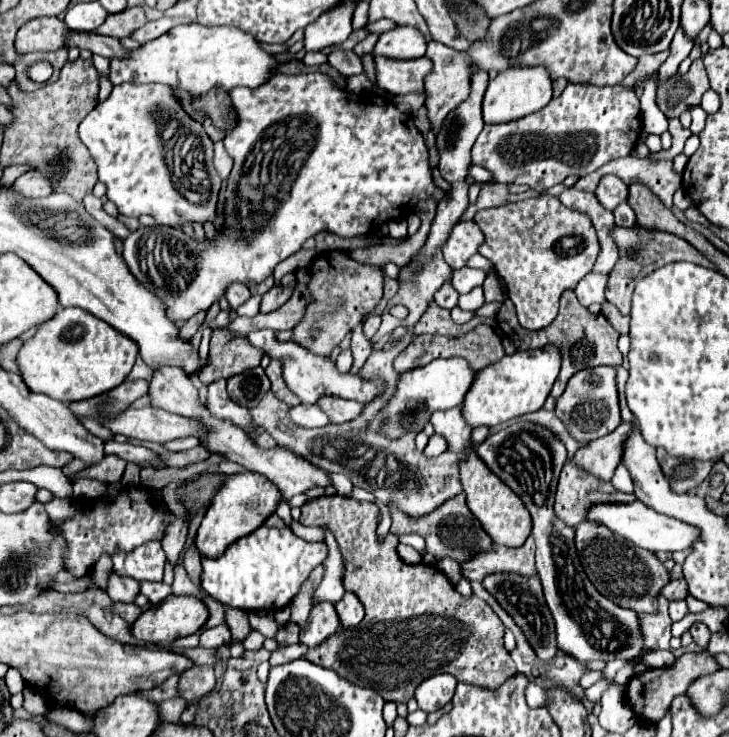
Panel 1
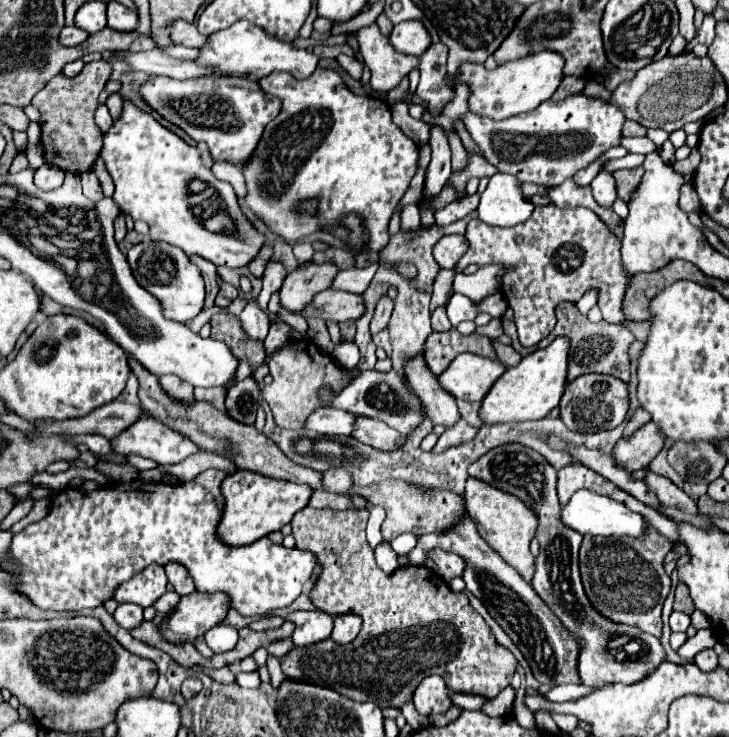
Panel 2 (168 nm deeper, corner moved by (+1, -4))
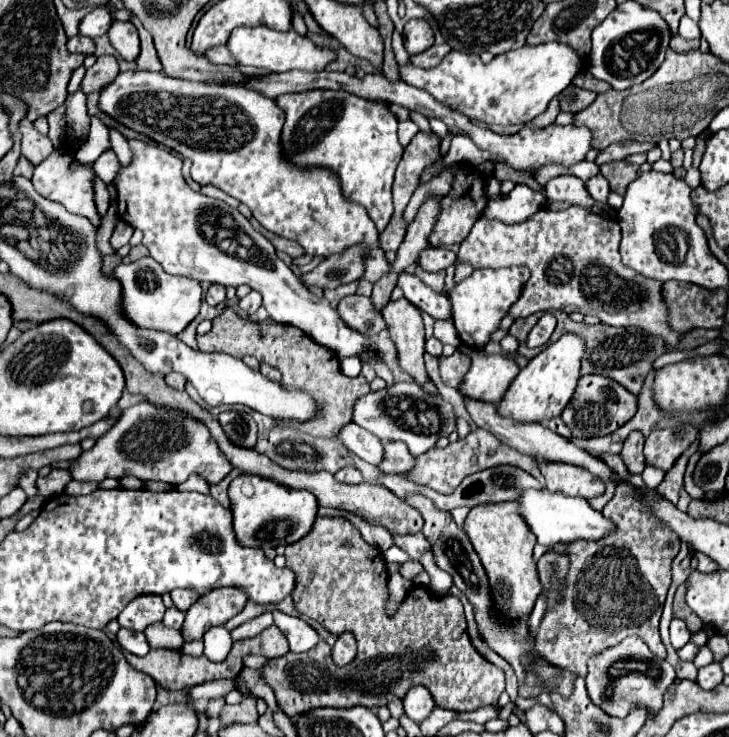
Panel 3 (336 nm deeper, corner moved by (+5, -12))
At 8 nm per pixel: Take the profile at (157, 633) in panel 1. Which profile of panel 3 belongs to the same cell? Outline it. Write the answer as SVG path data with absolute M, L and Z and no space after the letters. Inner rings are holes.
M217 588L203 594L197 604L185 616L185 640L201 640L211 626L221 626L229 618L237 616L247 604L247 596L241 588Z

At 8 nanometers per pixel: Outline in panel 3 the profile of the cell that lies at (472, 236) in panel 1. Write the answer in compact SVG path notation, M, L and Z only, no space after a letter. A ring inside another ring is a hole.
M429 246L429 248L421 250L417 262L427 272L439 272L439 270L445 270L451 264L455 264L455 258L457 258L457 254L447 248L431 248Z

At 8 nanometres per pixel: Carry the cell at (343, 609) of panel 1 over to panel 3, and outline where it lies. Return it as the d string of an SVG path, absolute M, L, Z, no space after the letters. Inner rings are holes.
M341 634L337 636L337 642L333 646L333 662L337 666L347 666L349 662L353 662L357 654L357 642L353 638L353 634Z

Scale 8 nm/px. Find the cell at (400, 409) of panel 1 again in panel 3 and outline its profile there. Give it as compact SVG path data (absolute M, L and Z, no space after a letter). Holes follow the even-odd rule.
M467 346L459 350L471 357L471 370L459 392L463 396L473 396L475 400L499 402L521 370L515 360L505 354L487 354Z

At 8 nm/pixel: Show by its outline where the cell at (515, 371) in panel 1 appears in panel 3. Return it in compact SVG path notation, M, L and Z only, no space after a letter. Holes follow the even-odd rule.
M565 334L551 346L547 346L539 356L535 356L513 380L509 392L499 402L503 416L513 416L513 420L521 422L539 422L545 424L547 420L561 416L563 408L573 398L577 382L581 378L581 360L585 352L585 340L577 334Z

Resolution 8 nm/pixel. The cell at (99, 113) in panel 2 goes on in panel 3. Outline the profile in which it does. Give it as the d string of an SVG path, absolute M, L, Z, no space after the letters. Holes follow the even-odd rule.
M107 150L107 152L103 152L103 154L95 160L93 168L95 168L95 174L97 174L105 184L113 184L117 172L121 170L121 164L119 164L115 152L113 152L113 150Z

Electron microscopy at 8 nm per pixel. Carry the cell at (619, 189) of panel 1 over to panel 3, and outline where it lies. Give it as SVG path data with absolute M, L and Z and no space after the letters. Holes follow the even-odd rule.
M597 174L597 176L593 176L593 178L589 178L587 182L585 182L585 188L587 188L587 192L593 196L593 200L597 200L597 202L601 202L601 204L605 204L607 202L607 196L609 196L609 182L605 180L605 176L603 174Z

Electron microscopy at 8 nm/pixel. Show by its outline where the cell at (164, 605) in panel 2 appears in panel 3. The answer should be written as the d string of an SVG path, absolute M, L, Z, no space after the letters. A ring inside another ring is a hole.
M169 608L165 612L165 618L163 618L163 624L167 628L175 628L175 630L181 630L183 628L183 622L185 622L185 612L177 610L177 608Z

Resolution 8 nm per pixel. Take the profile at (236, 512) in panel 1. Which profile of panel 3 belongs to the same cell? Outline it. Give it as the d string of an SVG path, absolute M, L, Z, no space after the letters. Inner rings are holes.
M243 474L229 486L233 528L239 544L251 548L277 548L287 546L307 536L317 518L319 502L309 490L291 490L273 480Z

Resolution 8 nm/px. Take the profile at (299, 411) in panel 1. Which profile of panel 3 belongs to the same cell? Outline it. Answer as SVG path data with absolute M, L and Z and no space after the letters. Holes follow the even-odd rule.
M351 422L351 424L347 424L339 432L339 438L343 440L343 444L353 454L357 454L359 458L363 458L365 462L369 462L373 466L379 466L381 464L381 460L383 460L383 444L371 432L363 430L361 426L357 426L357 424Z

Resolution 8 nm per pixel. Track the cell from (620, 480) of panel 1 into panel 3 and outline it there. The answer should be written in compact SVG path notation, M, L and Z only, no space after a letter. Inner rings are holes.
M647 466L645 470L643 470L643 480L645 480L645 484L651 488L651 490L655 490L661 482L663 482L663 478L665 478L665 472L661 470L661 468L655 468L655 466Z

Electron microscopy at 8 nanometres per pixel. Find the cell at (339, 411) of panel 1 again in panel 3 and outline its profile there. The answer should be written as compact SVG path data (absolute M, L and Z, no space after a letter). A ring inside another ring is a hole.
M387 442L385 444L385 460L381 464L381 472L391 474L407 474L415 466L415 458L401 442Z

